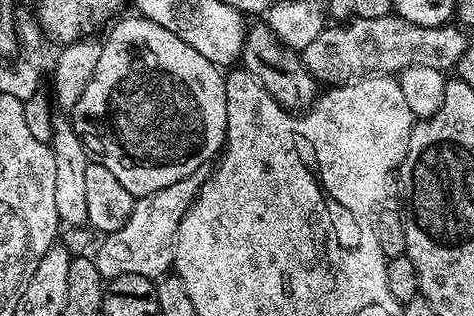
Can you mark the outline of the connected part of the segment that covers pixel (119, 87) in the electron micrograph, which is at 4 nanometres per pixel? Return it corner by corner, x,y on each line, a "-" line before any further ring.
141,16
126,17
119,17
109,27
110,35
102,42
96,72
92,72
84,96
74,105
72,129
80,136
93,161
104,164
128,192
141,196
160,192
160,188
168,188
168,184
192,176
196,168
206,166
209,158
213,159
223,149
226,79
219,66
212,64
212,60
204,60
204,56
200,56
192,44
184,44
176,32
168,32
168,28
160,28
160,24
152,24
152,20

